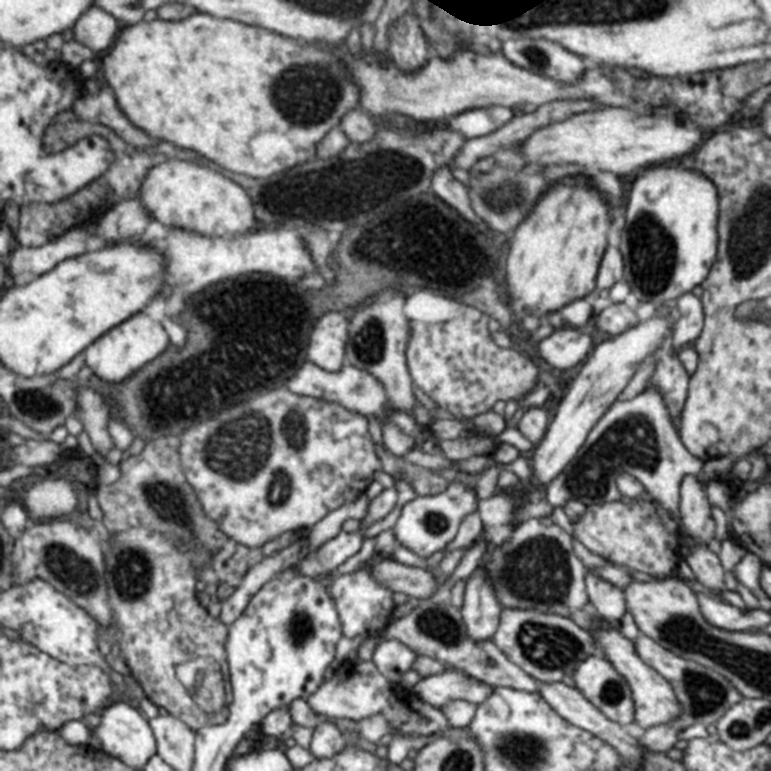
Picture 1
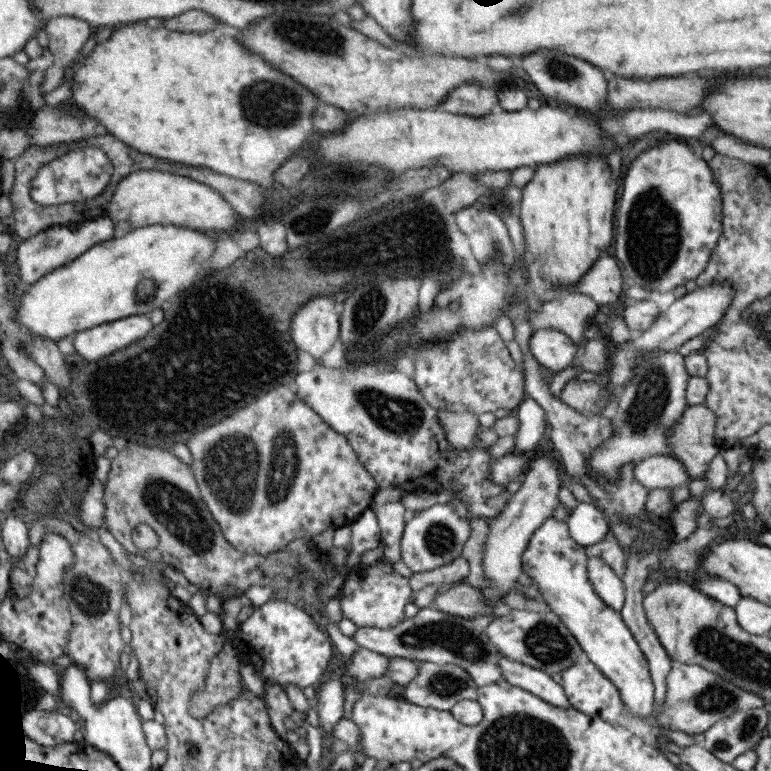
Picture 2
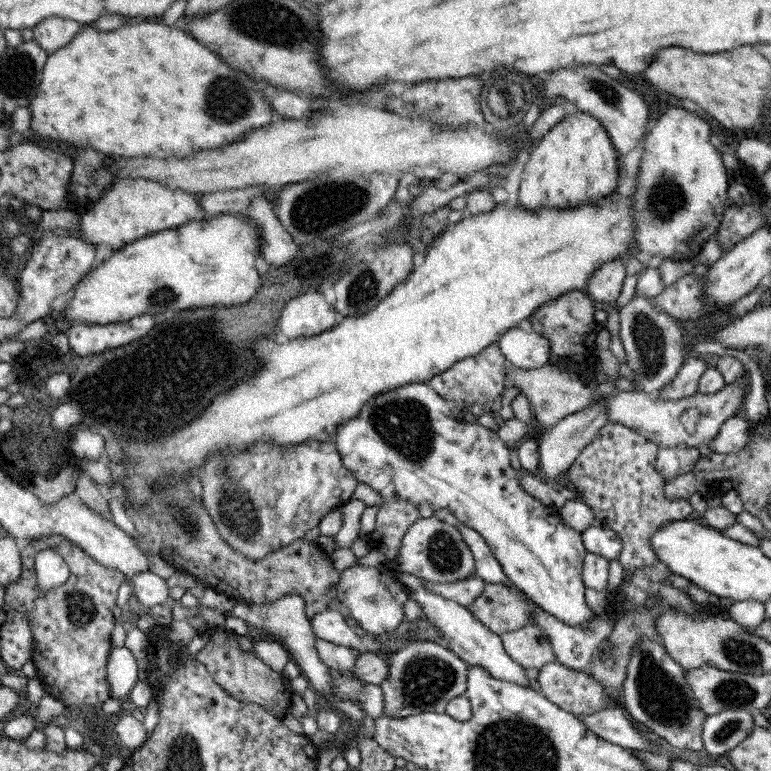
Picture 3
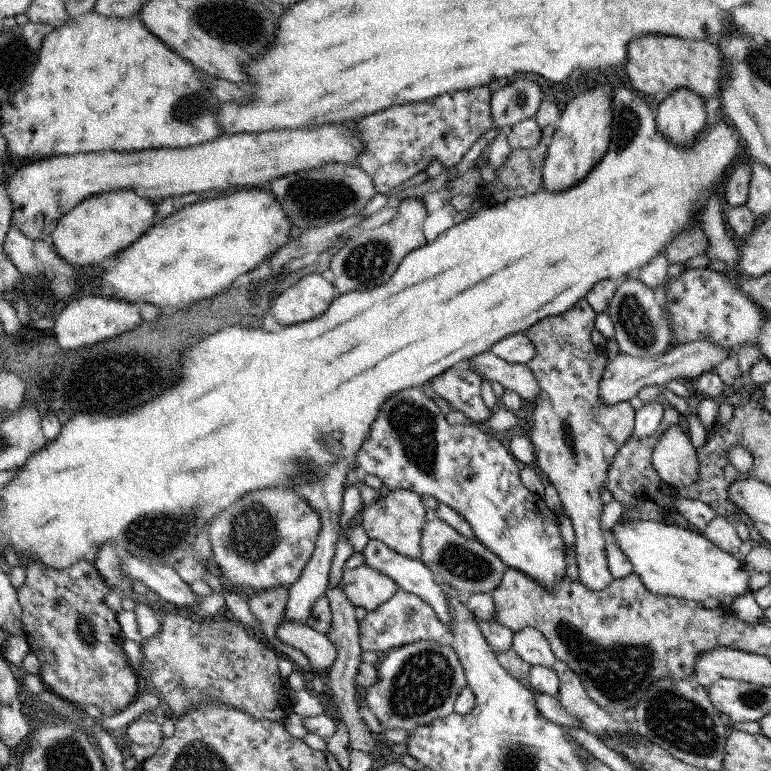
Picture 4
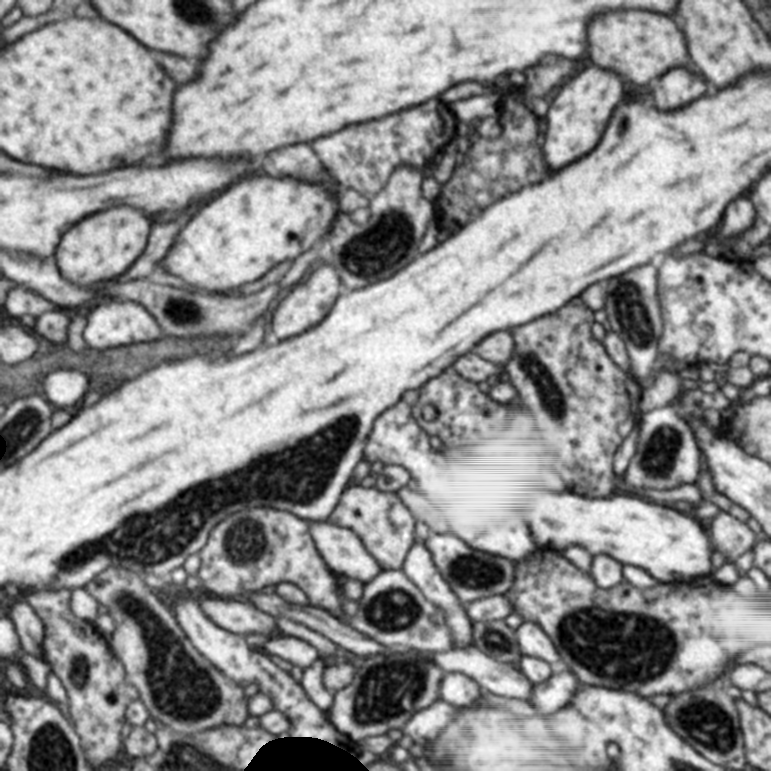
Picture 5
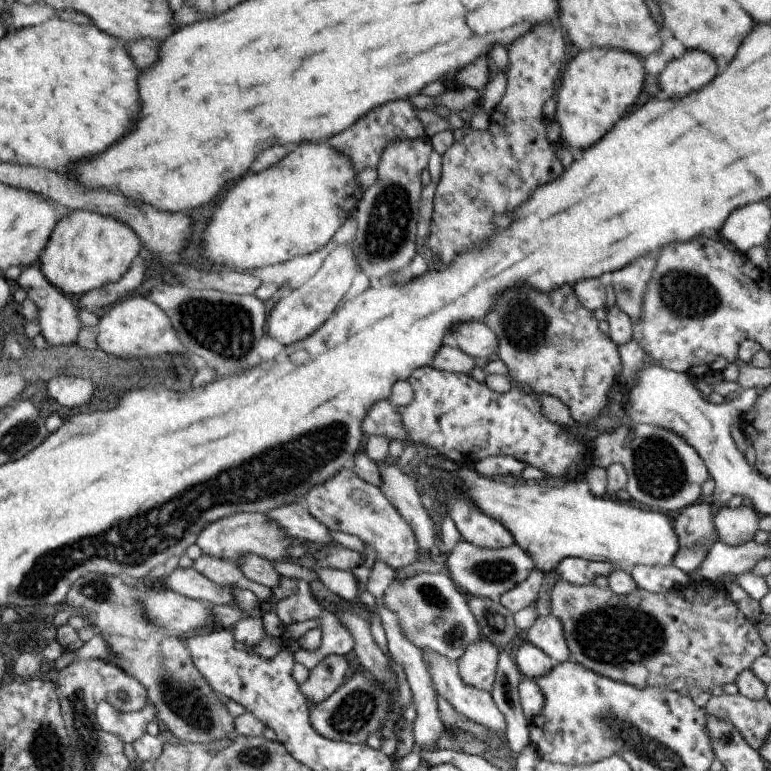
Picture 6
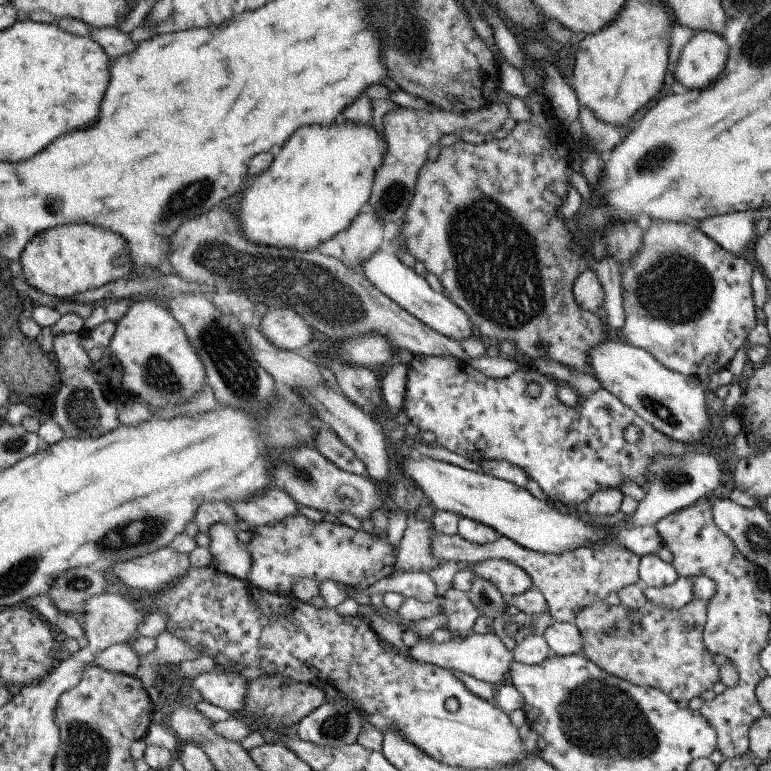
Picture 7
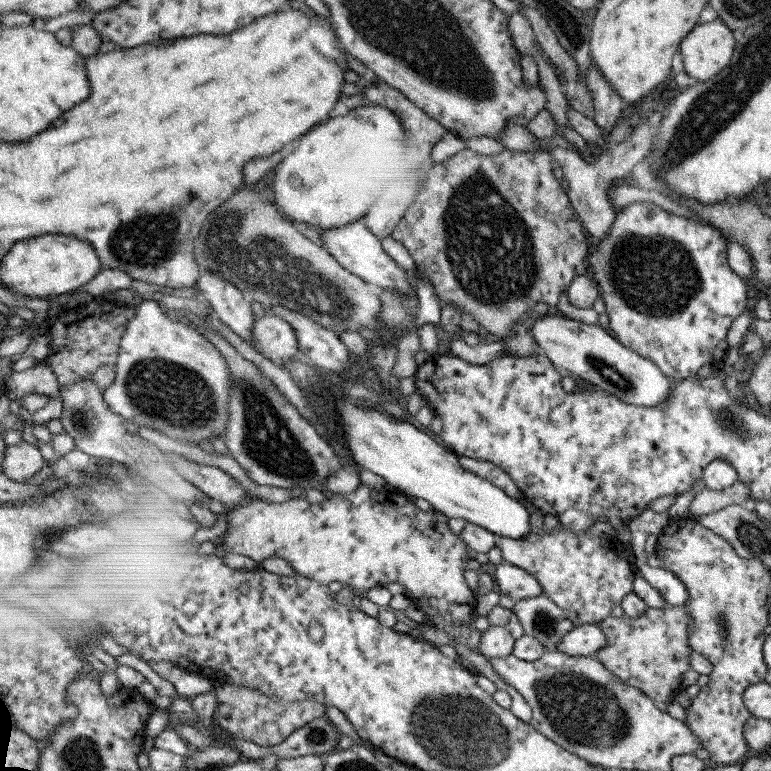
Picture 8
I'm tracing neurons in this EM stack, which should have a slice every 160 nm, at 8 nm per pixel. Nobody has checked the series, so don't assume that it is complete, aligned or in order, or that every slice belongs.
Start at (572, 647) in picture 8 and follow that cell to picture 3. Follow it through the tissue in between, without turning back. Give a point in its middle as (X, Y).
(529, 647)

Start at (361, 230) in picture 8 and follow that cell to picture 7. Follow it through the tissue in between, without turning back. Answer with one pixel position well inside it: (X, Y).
(394, 279)

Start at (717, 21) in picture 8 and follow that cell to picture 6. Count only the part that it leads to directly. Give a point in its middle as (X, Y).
(695, 70)

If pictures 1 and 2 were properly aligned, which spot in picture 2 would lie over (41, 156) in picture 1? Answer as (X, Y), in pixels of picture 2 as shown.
(34, 160)

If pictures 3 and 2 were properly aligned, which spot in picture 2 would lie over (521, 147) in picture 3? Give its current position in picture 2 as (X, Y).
(525, 148)

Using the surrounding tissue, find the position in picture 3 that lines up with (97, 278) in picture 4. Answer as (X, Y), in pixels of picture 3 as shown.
(118, 282)

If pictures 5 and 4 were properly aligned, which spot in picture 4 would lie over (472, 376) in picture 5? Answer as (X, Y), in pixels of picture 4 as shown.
(473, 370)

